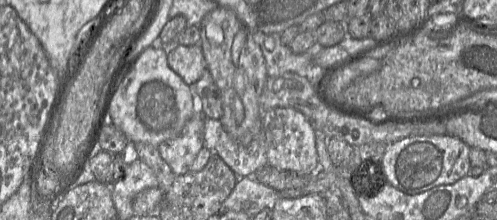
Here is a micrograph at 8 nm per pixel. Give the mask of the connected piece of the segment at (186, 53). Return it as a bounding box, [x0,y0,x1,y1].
[167,45,207,85]

